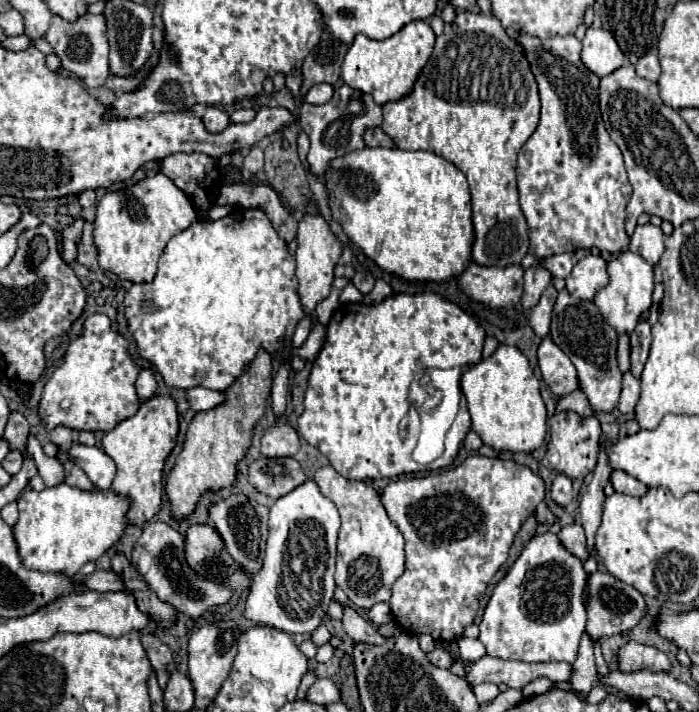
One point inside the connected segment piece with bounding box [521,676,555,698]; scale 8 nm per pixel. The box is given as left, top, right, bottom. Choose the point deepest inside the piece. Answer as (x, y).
(541, 685)

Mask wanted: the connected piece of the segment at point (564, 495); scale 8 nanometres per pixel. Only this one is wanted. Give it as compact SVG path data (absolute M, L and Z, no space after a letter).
M559 474L553 484L551 484L551 500L559 506L567 506L573 498L573 486L571 486L571 478Z

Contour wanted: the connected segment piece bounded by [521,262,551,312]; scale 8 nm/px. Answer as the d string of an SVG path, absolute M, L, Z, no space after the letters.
M539 262L539 266L525 270L525 292L521 298L525 312L539 302L539 296L547 288L549 282L551 282L551 272L541 262Z

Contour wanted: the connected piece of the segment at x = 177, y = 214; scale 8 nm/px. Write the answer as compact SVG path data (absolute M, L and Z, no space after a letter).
M155 174L153 178L145 178L139 184L117 192L109 192L97 204L93 230L93 238L99 248L99 266L133 284L151 282L157 272L157 260L171 236L189 228L195 220L197 214L191 198L175 188L175 184L163 174Z

